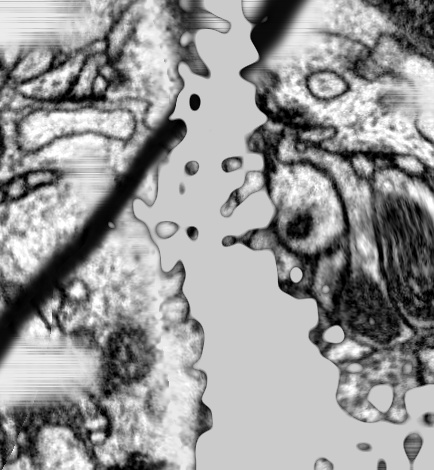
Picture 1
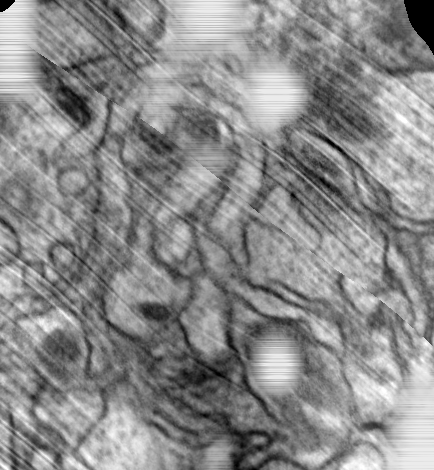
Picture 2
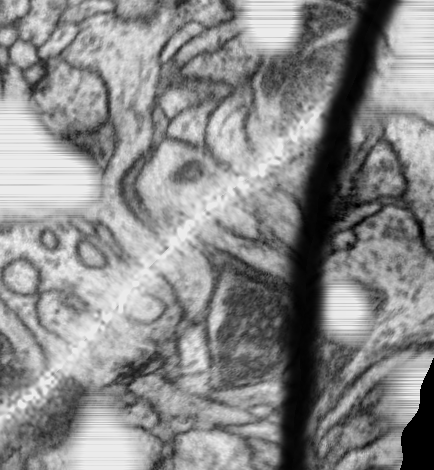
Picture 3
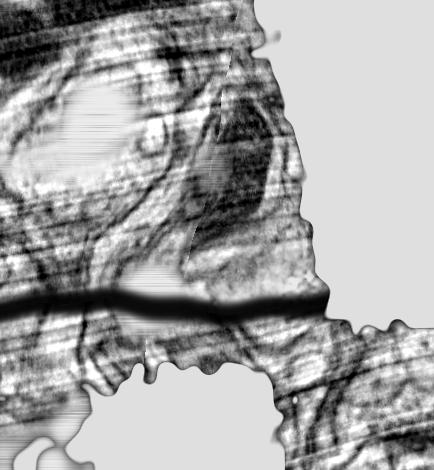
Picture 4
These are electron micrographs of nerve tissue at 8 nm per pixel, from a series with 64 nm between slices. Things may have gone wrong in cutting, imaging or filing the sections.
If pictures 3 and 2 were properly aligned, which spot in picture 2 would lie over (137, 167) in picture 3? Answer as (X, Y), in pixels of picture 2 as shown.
(119, 327)

